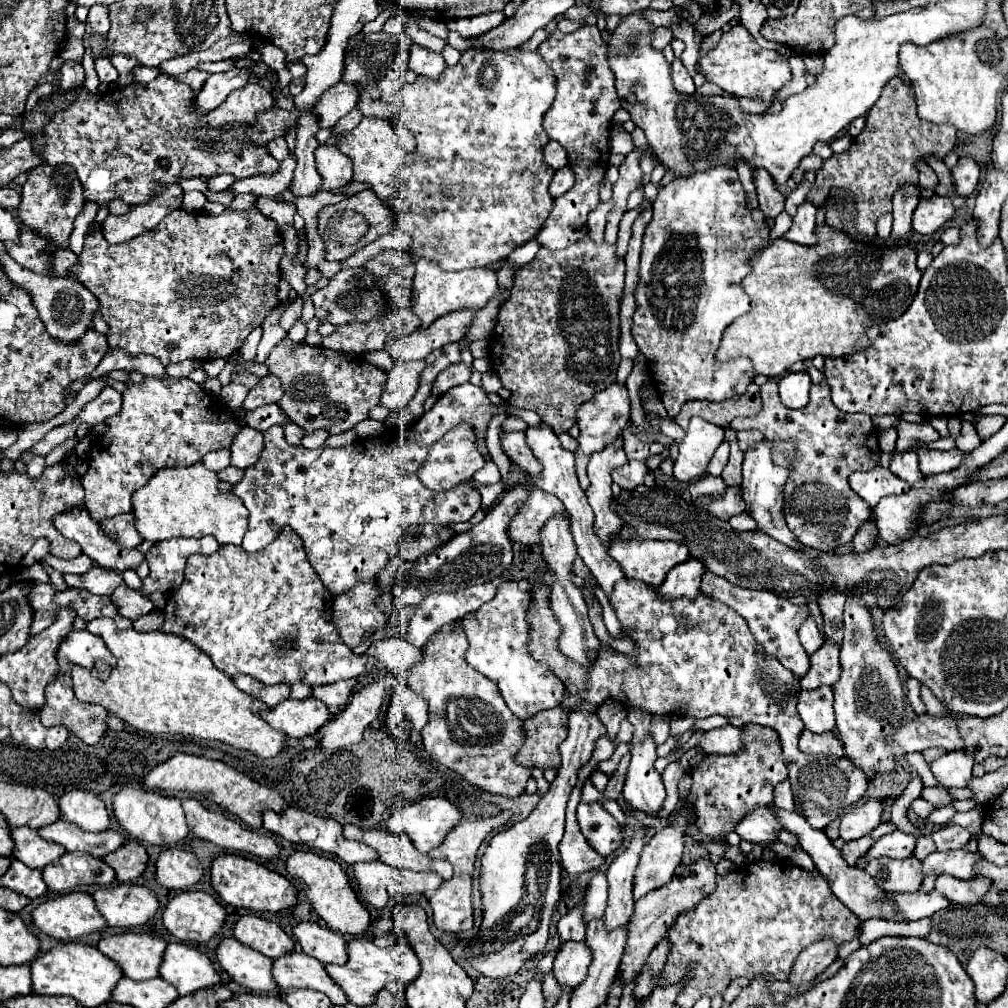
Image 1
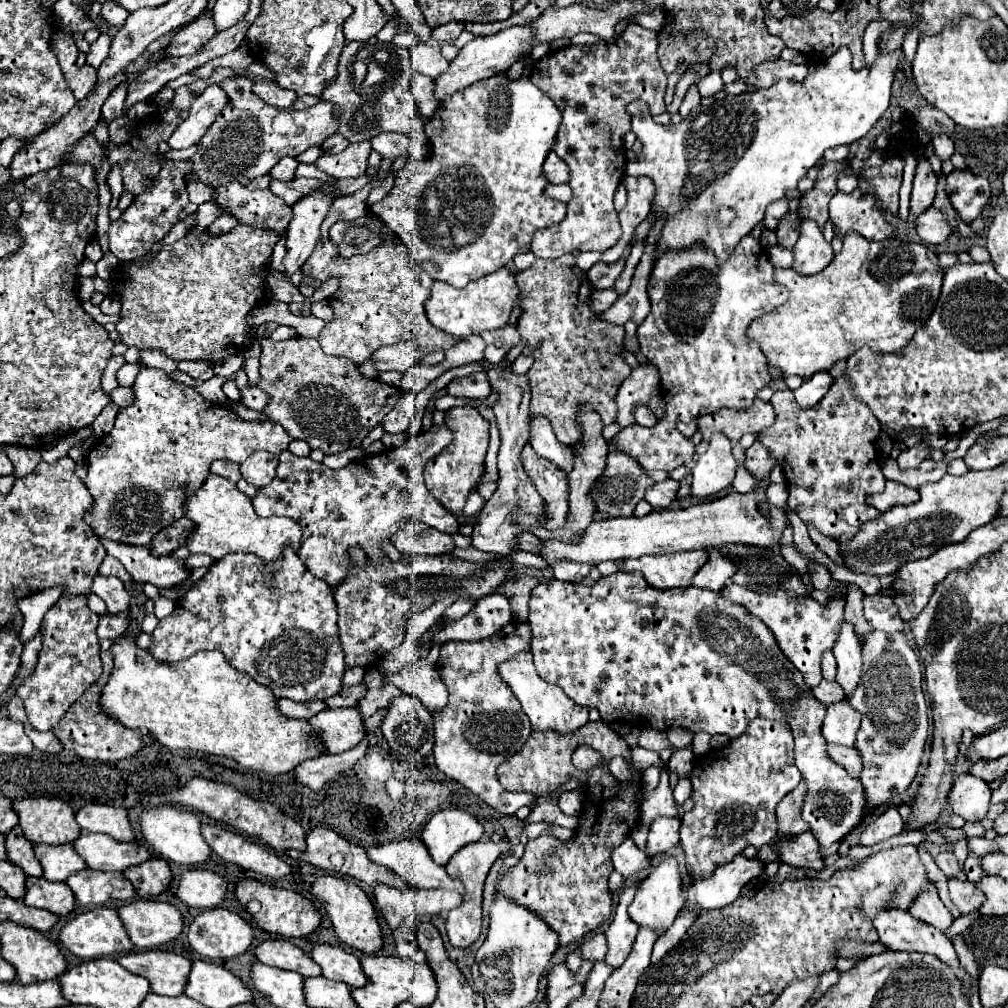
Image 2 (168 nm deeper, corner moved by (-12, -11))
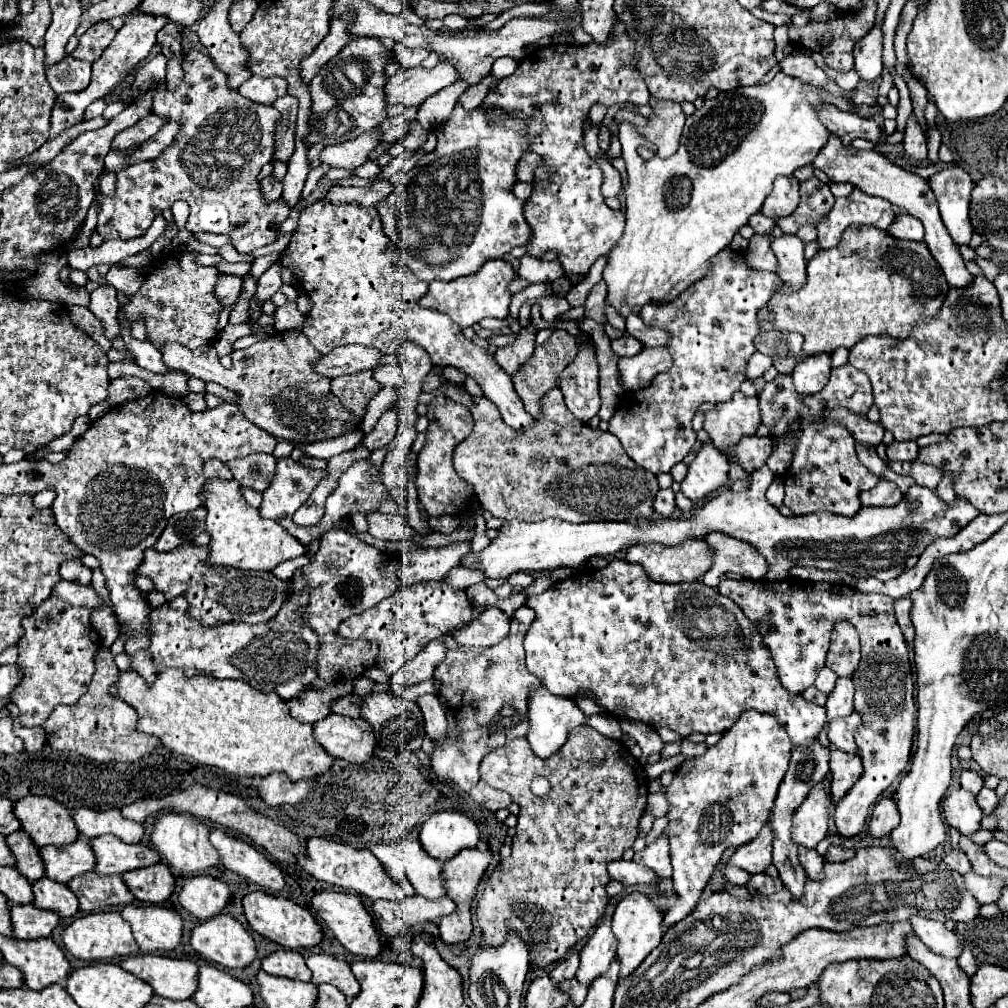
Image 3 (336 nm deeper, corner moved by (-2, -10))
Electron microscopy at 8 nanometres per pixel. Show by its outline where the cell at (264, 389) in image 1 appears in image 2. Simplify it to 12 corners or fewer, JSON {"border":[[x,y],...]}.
{"border":[[243,387],[241,403],[263,411],[269,397],[255,387]]}

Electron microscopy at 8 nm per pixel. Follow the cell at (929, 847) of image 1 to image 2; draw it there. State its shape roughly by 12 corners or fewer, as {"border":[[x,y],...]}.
{"border":[[951,849],[939,853],[935,863],[947,877],[963,871]]}

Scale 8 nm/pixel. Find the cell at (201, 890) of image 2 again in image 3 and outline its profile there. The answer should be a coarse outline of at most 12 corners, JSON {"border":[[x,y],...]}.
{"border":[[213,876],[185,878],[179,902],[199,920],[223,910],[225,882]]}

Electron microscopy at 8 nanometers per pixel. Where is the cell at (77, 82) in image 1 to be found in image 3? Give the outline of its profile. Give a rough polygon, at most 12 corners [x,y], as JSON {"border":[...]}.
{"border":[[65,56],[45,70],[55,94],[89,84],[91,64]]}

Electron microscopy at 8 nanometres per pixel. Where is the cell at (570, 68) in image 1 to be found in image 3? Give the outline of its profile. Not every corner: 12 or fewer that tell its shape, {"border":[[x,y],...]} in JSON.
{"border":[[637,42],[549,44],[483,106],[543,156],[527,254],[587,274],[625,216],[585,152],[593,104],[649,104]]}

